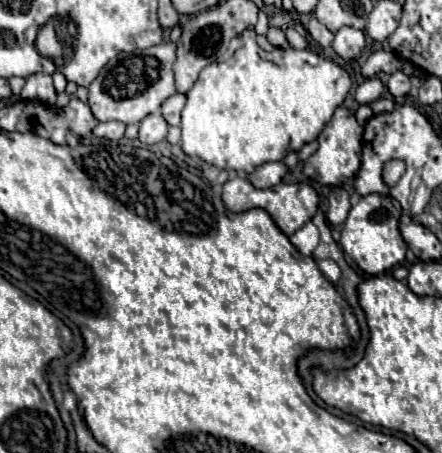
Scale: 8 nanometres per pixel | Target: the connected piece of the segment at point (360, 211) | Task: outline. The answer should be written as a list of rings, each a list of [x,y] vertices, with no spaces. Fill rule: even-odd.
[[[372,193],[372,195],[362,197],[358,201],[358,205],[350,209],[348,219],[344,223],[344,229],[342,229],[340,245],[342,245],[344,253],[364,273],[368,273],[368,275],[382,275],[382,273],[388,273],[390,269],[394,269],[396,265],[404,263],[408,245],[402,239],[402,233],[398,229],[400,213],[402,213],[400,203],[394,197],[380,195],[380,193]]]

